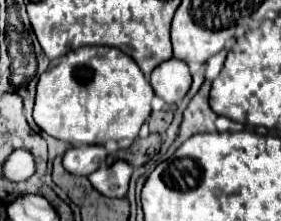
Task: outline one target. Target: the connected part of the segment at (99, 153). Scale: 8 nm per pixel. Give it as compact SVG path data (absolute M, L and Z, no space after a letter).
M103 145L71 147L63 157L63 165L73 175L91 175L95 169L99 169L105 157L107 157L107 151Z

